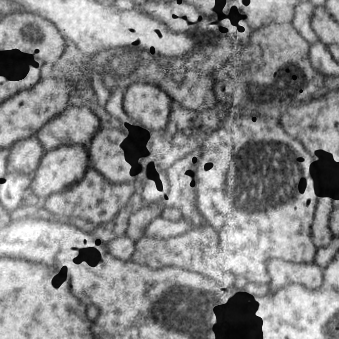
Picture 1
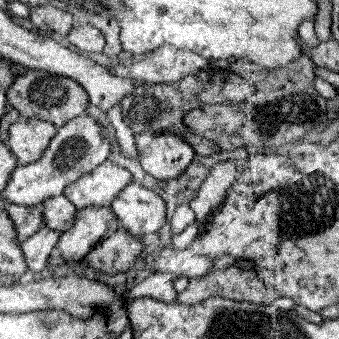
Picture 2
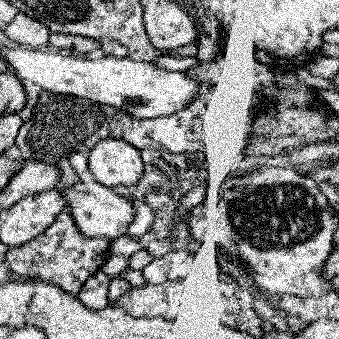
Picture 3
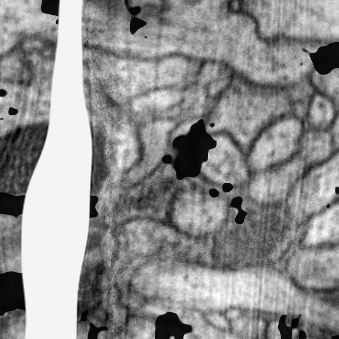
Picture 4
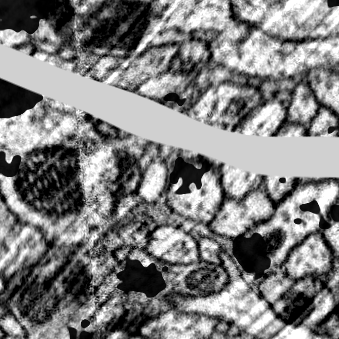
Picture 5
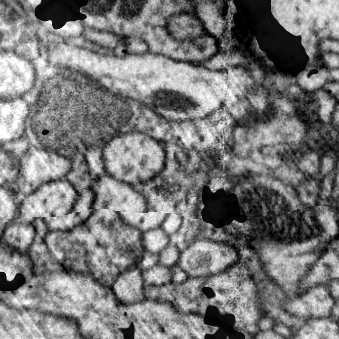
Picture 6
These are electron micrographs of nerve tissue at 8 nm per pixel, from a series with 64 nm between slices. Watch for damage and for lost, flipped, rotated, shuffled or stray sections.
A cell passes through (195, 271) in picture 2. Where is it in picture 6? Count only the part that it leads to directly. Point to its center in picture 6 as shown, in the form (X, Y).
(203, 259)

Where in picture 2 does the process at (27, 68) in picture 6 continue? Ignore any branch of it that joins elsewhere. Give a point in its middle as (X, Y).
(39, 95)

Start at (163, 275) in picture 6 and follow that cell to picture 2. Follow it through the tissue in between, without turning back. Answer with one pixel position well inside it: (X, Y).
(166, 291)

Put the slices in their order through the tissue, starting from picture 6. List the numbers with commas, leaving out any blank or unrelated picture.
6, 3, 4, 1, 5, 2

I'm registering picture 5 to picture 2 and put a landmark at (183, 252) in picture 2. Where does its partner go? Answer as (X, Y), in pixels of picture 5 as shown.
(148, 150)

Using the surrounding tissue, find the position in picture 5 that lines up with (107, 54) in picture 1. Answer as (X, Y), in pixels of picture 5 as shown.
(223, 283)

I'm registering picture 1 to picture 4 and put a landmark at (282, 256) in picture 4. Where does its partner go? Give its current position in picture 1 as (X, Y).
(65, 53)

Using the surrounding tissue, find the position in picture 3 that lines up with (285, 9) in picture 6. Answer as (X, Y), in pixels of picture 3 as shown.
(287, 5)

